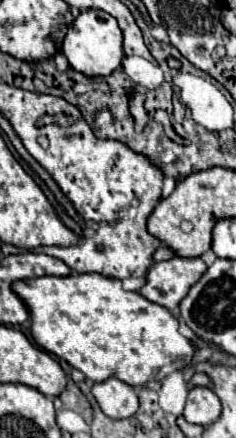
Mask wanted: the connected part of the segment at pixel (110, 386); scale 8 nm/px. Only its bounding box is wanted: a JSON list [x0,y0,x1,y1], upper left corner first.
[91,377,137,419]

